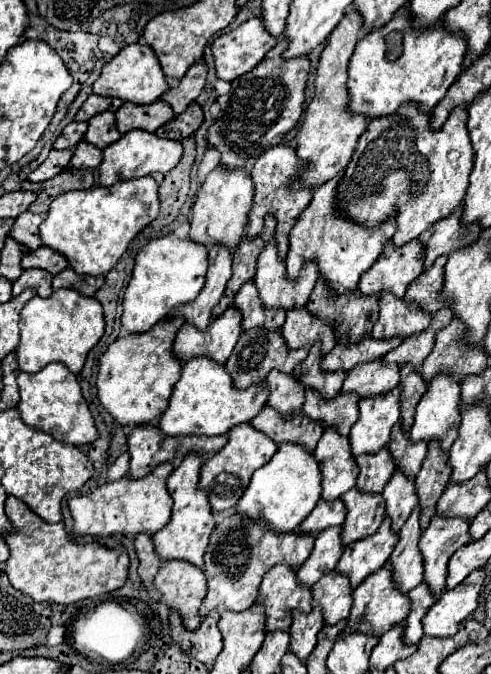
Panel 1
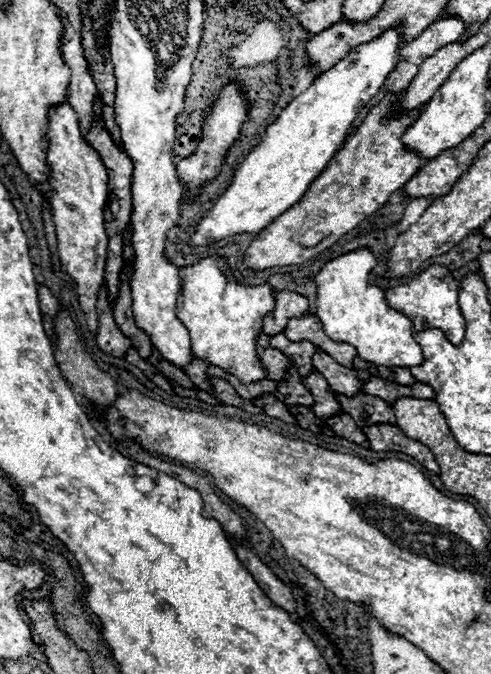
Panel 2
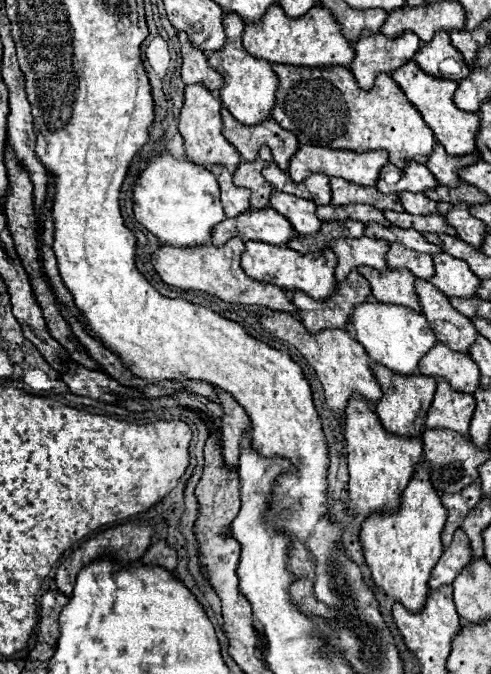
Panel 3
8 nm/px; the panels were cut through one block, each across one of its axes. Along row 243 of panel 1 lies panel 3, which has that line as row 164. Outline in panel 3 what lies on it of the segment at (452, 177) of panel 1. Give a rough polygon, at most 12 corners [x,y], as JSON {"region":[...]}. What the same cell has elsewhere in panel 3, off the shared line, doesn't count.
{"region":[[272,64],[272,116],[300,144],[384,150],[402,170],[436,138],[388,74]]}

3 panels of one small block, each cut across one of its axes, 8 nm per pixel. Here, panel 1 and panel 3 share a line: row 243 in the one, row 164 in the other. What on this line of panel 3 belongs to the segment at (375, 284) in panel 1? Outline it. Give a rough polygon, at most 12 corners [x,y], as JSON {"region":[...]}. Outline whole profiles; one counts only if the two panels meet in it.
{"region":[[418,162],[388,164],[376,188],[382,194],[426,192],[436,186]]}

